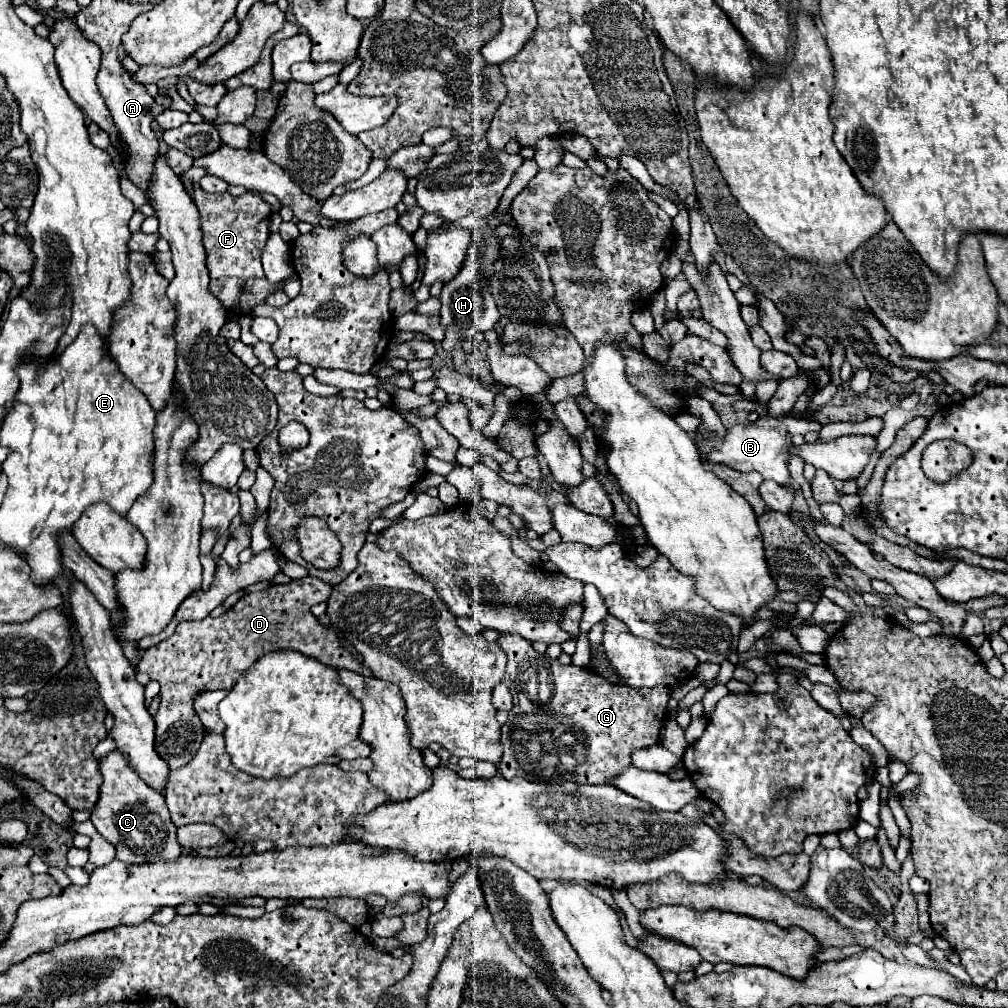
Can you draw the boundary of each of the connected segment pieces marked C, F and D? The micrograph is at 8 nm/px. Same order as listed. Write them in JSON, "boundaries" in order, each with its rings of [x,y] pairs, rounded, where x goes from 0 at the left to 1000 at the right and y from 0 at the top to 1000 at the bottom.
{"boundaries":[[[[109,746],[101,752],[103,778],[99,780],[99,794],[91,802],[91,817],[97,827],[115,841],[115,851],[127,857],[147,857],[155,853],[171,855],[181,847],[181,839],[175,831],[175,819],[169,813],[163,790],[149,780],[127,760],[123,750]]],[[[194,188],[192,202],[196,204],[200,216],[200,240],[204,246],[206,270],[210,278],[208,286],[230,313],[248,313],[250,308],[264,300],[268,292],[282,288],[282,280],[266,280],[258,260],[268,234],[270,206],[254,190],[230,194],[226,190],[206,192],[202,188]]],[[[306,571],[306,573],[298,573],[298,575],[290,575],[288,579],[270,579],[260,587],[246,587],[242,589],[228,605],[224,605],[220,611],[210,613],[204,611],[202,615],[196,617],[183,617],[179,621],[175,621],[175,627],[163,635],[161,639],[155,639],[147,645],[141,647],[141,653],[135,661],[137,667],[145,667],[151,675],[155,675],[159,679],[159,690],[161,690],[161,698],[153,710],[155,714],[155,746],[175,764],[183,758],[187,758],[187,754],[190,754],[190,750],[194,748],[194,744],[198,742],[198,734],[202,732],[202,720],[190,700],[190,690],[196,685],[210,685],[210,683],[222,683],[228,685],[236,671],[240,671],[240,667],[248,665],[260,651],[272,647],[276,643],[274,635],[284,635],[284,645],[296,645],[304,651],[310,651],[313,655],[317,655],[323,661],[329,663],[345,663],[363,671],[369,671],[367,667],[361,667],[359,659],[355,655],[351,655],[337,639],[335,629],[331,627],[331,623],[327,621],[319,621],[310,609],[308,603],[312,599],[323,597],[325,591],[329,589],[329,581],[319,577],[317,573]]]]}

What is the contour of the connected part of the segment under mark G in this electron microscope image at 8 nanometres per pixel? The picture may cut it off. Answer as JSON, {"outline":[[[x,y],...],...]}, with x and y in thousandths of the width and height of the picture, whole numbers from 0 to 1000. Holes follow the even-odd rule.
{"outline":[[[496,629],[494,639],[504,651],[504,661],[498,677],[510,690],[510,702],[506,704],[506,710],[498,720],[500,748],[494,764],[500,772],[518,770],[522,774],[538,778],[599,778],[599,770],[607,770],[607,766],[615,766],[615,762],[627,758],[629,744],[655,736],[665,694],[665,687],[661,681],[623,683],[617,679],[607,679],[595,669],[589,669],[581,663],[573,663],[569,659],[558,661],[554,655],[548,655],[542,649],[532,649],[528,639],[512,629]],[[534,688],[550,690],[546,696],[538,696],[534,694]]]}

